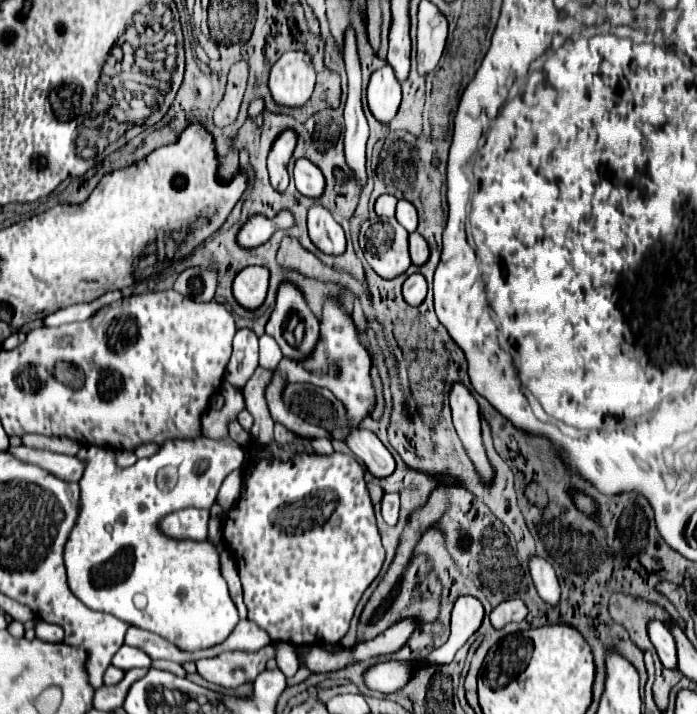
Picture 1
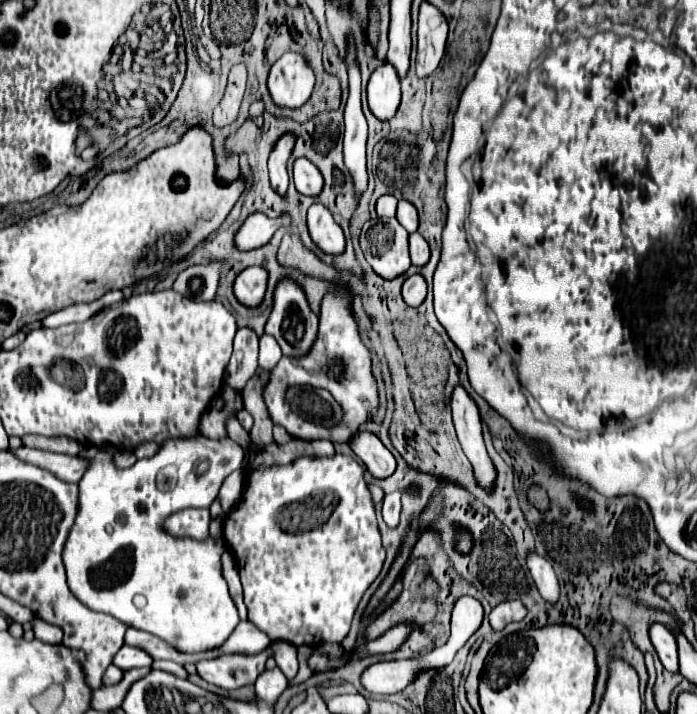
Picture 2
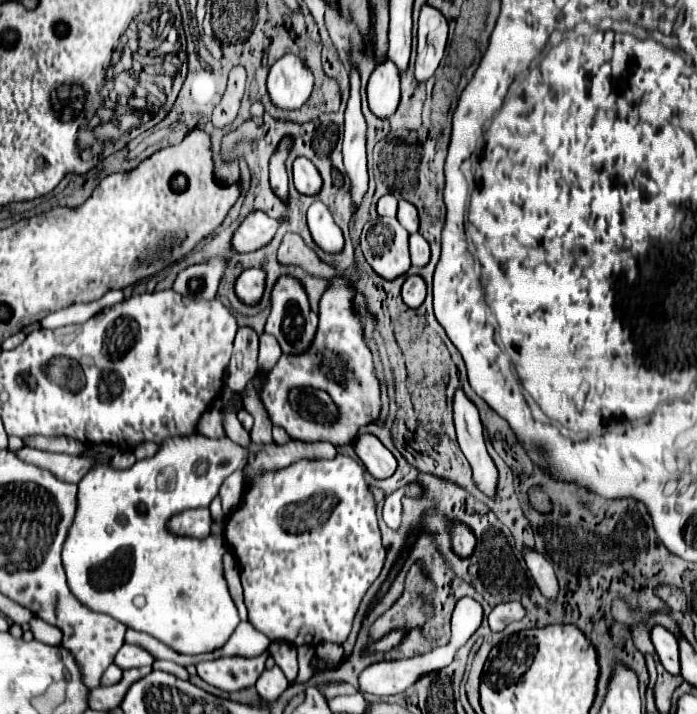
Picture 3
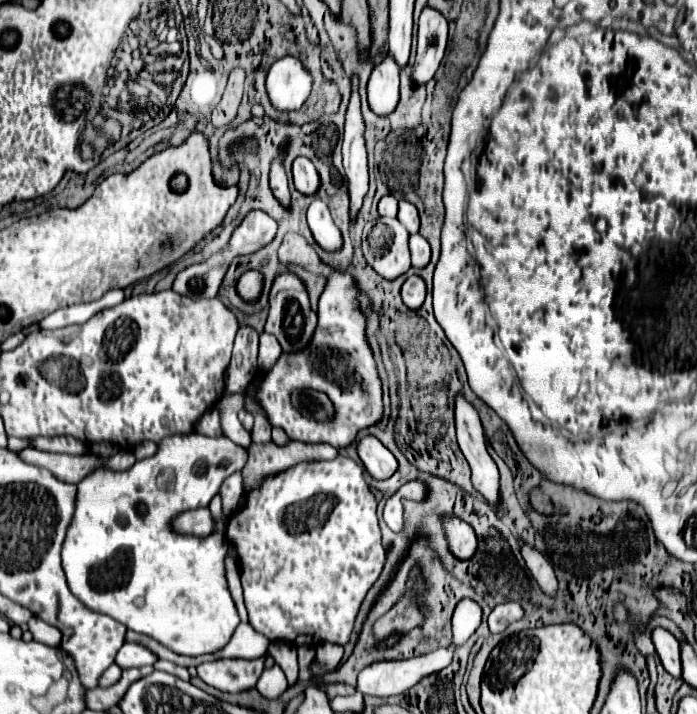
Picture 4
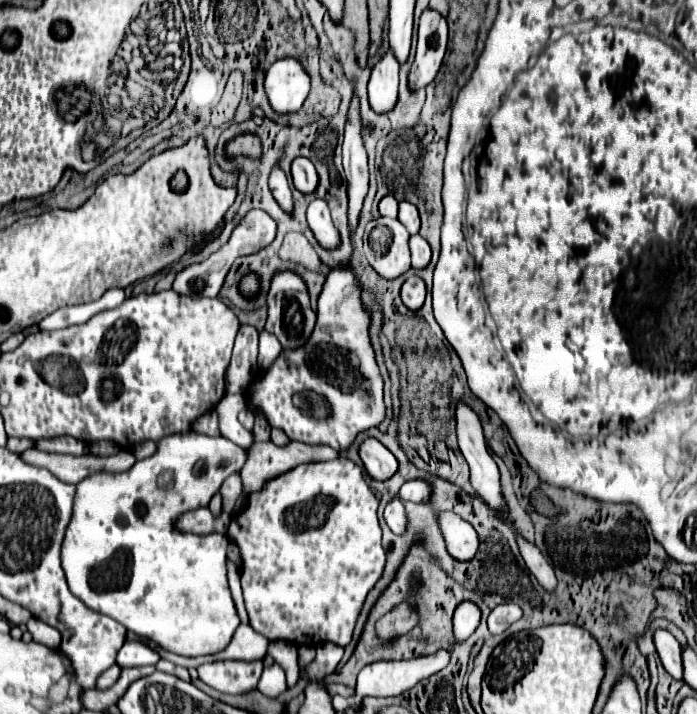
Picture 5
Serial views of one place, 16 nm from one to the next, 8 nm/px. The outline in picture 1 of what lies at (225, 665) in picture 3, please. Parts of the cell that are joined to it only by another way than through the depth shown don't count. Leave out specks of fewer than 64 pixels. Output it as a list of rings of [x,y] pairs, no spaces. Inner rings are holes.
[[[268,644],[268,648],[262,648],[260,652],[222,652],[220,656],[198,660],[196,666],[200,676],[208,682],[234,688],[244,682],[252,682],[274,656],[276,646]]]

